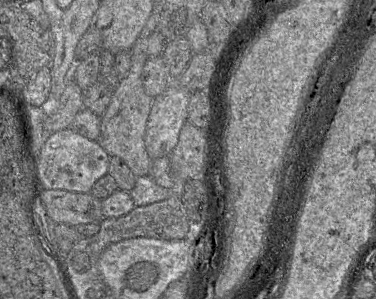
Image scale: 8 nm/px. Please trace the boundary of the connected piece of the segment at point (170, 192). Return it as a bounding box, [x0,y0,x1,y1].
[129,175,184,206]

